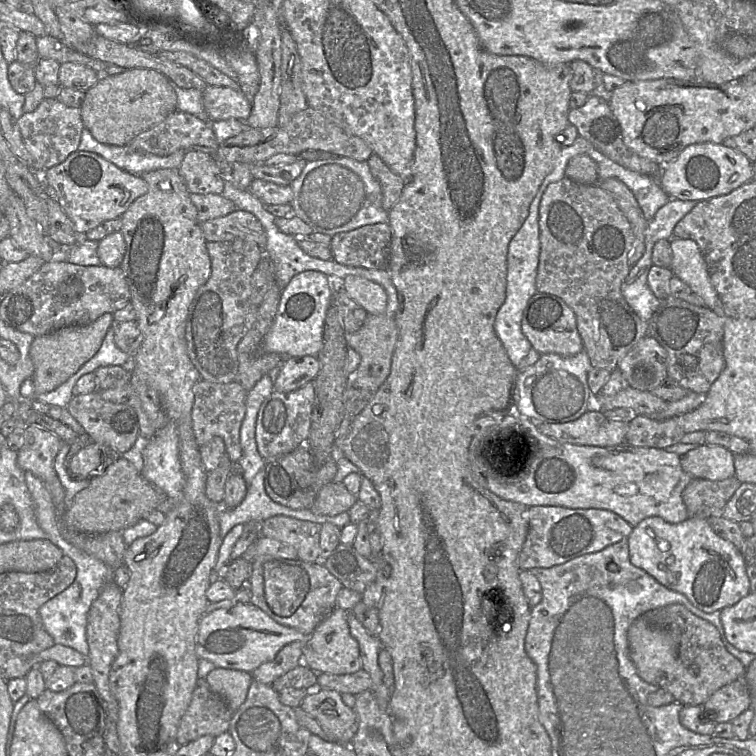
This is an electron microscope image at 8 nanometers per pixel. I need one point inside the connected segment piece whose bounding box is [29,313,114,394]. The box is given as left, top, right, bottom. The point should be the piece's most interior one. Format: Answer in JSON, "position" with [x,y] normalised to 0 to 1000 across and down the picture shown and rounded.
{"position":[74,471]}

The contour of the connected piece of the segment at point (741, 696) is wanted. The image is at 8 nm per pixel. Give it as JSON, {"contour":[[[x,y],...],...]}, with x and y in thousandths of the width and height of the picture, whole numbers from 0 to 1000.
{"contour":[[[984,897],[956,907],[942,918],[929,934],[948,958],[968,955],[993,934],[989,905]]]}

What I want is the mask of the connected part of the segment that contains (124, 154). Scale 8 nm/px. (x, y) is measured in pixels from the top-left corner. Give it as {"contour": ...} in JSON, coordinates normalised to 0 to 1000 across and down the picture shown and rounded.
{"contour":[[[111,168],[106,181],[103,200],[118,200],[131,204],[161,225],[185,231],[210,224],[235,224],[246,198],[237,198],[221,206],[187,204],[175,201],[168,193],[143,192],[130,188]]]}

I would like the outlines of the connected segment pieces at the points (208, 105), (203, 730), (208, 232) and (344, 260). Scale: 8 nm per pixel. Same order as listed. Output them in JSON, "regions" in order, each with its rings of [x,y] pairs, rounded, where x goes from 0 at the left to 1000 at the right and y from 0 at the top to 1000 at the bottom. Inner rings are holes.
{"regions":[[[[275,112],[267,128],[278,161],[304,156],[327,160],[333,147],[333,136],[325,126],[307,116]]],[[[271,898],[261,899],[259,909],[255,914],[253,929],[241,947],[234,968],[234,980],[238,985],[245,985],[270,972],[283,975],[303,967],[308,940],[300,931],[299,926],[279,913]]],[[[313,276],[299,286],[266,295],[274,320],[307,319],[320,316],[335,319],[349,331],[353,310],[341,288],[324,278]]],[[[499,295],[443,310],[437,328],[448,349],[513,358],[517,319],[515,295]]]]}

